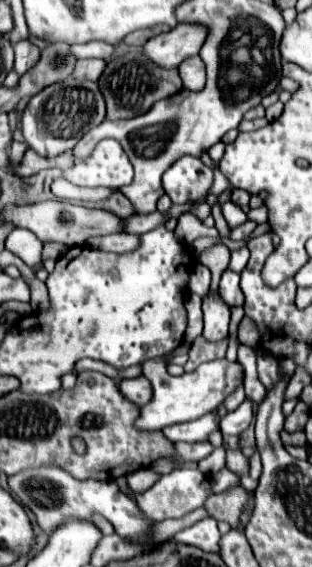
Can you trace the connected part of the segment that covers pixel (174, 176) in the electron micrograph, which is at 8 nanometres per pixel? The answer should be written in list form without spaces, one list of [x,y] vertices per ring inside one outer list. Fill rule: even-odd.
[[[184,155],[164,173],[162,187],[172,203],[180,205],[186,201],[196,201],[212,185],[212,169],[206,167],[198,157]]]

